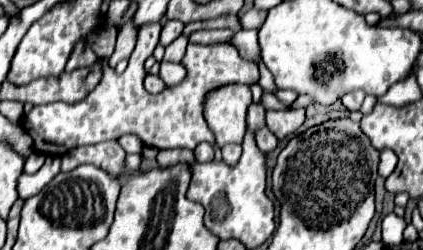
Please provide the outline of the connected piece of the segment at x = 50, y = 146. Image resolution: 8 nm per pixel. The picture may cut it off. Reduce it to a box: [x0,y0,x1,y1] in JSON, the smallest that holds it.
[23,24,259,156]

